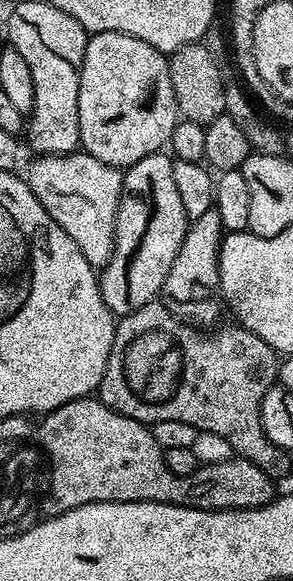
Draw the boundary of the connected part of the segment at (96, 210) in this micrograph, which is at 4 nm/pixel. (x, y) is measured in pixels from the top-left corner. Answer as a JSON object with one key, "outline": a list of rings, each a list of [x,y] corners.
{"outline":[[[77,152],[74,154],[45,154],[31,159],[32,167],[26,173],[27,189],[34,192],[34,196],[42,204],[44,213],[52,217],[60,228],[66,232],[70,240],[82,252],[85,262],[94,268],[103,268],[110,260],[114,248],[114,232],[116,231],[116,213],[120,203],[120,193],[124,191],[125,175],[117,167],[102,164],[94,156]]]}

